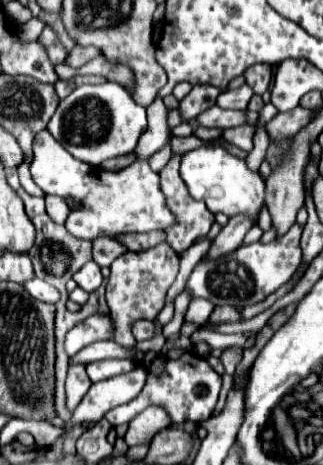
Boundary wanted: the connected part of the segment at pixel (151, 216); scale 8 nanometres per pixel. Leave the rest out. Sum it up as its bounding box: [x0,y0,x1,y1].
[30,97,176,239]

